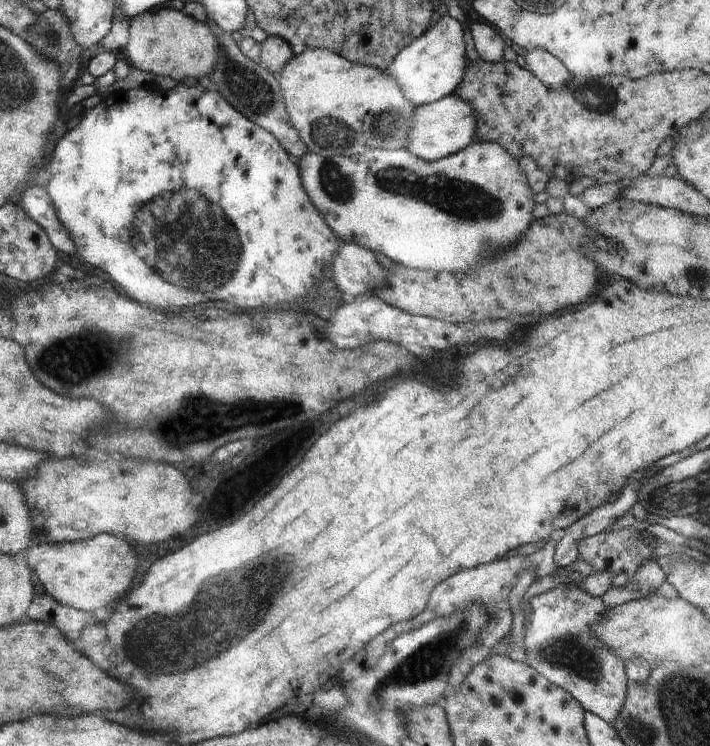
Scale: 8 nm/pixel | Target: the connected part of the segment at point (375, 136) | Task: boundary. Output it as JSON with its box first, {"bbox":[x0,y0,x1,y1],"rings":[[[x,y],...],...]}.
{"bbox":[278,49,418,157],"rings":[[[306,49],[299,55],[288,62],[288,64],[283,68],[283,71],[278,77],[279,85],[285,100],[285,107],[292,123],[292,126],[298,131],[302,142],[307,146],[307,150],[310,153],[319,154],[323,157],[334,157],[338,155],[342,156],[354,156],[365,153],[367,150],[372,149],[386,149],[386,150],[396,150],[396,149],[406,149],[409,146],[409,134],[411,133],[413,122],[415,119],[415,110],[418,108],[414,103],[407,101],[405,94],[402,89],[398,86],[398,83],[384,71],[378,70],[378,68],[373,66],[361,65],[358,63],[351,63],[349,60],[342,58],[342,56],[333,53],[328,49]]]}

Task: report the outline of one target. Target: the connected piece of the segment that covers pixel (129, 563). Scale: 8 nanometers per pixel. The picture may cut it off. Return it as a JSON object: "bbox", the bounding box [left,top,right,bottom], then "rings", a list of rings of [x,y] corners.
{"bbox":[25,533,138,613],"rings":[[[100,533],[84,541],[40,542],[31,547],[25,557],[29,558],[29,565],[34,567],[44,592],[64,606],[91,613],[98,608],[114,609],[112,604],[116,606],[130,592],[138,568],[138,558],[132,550],[134,545],[108,533]]]}

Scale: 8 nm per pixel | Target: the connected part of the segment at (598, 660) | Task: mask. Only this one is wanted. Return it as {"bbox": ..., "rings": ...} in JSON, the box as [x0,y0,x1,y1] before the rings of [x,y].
{"bbox":[524,583,629,725],"rings":[[[560,583],[533,596],[530,608],[530,620],[524,632],[525,662],[551,685],[571,694],[585,711],[595,713],[612,725],[624,706],[629,680],[625,662],[591,629],[608,610],[604,601],[575,583]]]}

